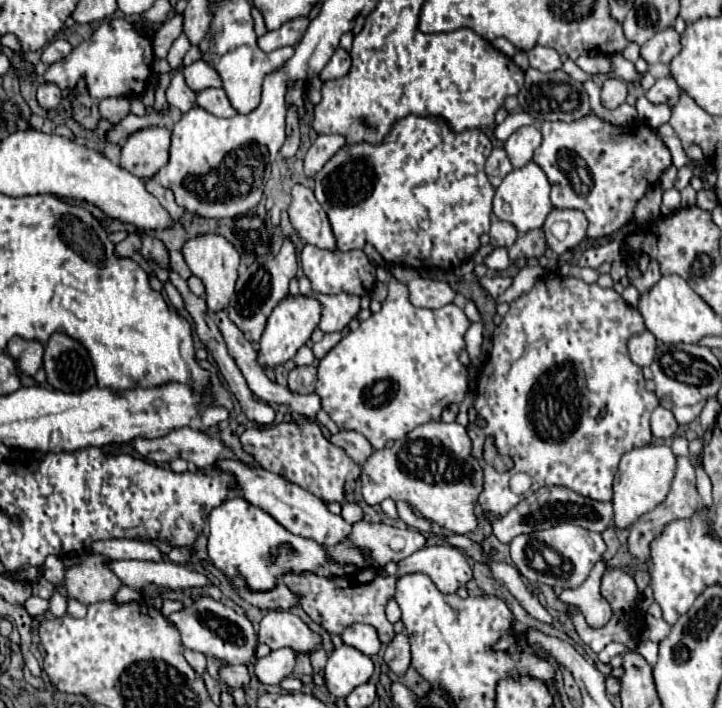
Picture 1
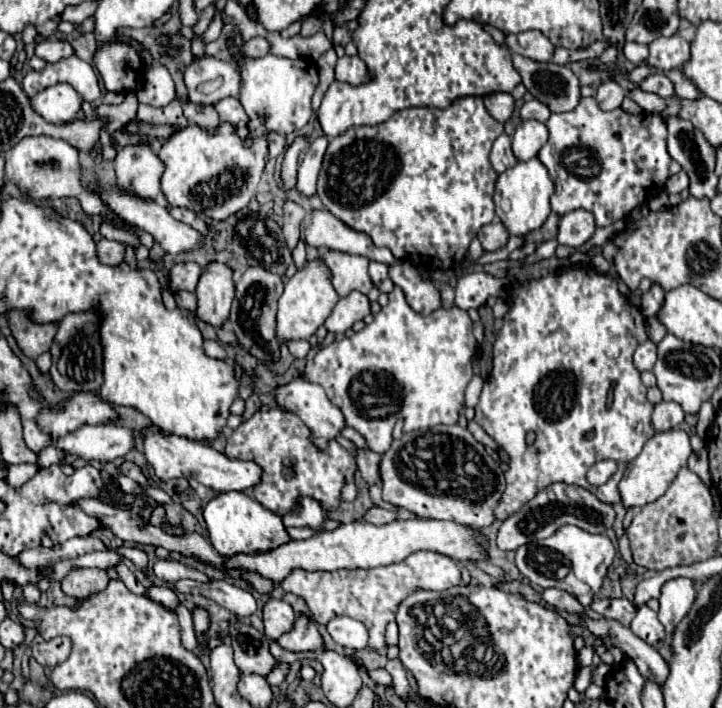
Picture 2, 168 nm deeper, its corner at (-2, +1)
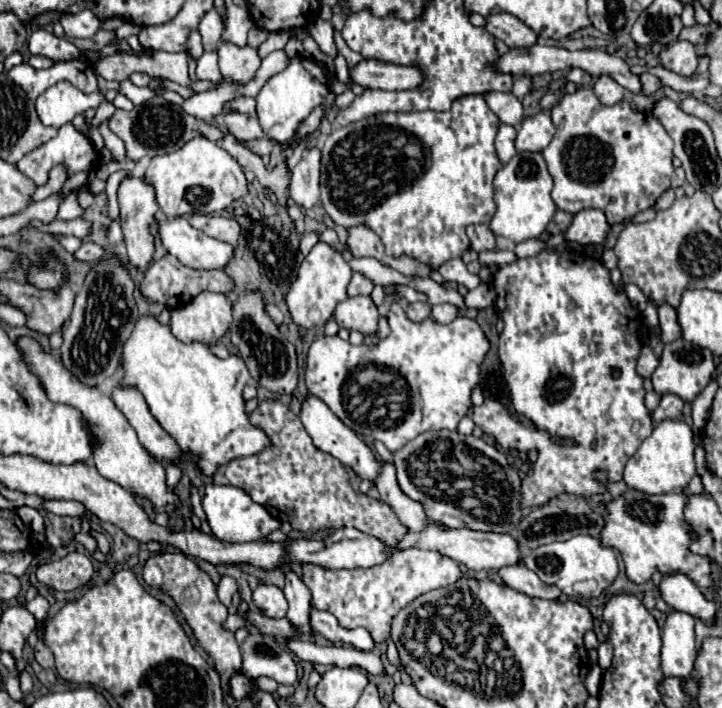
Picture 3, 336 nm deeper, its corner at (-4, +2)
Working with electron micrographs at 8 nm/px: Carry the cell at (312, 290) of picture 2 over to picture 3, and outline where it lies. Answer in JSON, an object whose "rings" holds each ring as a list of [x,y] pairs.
{"rings":[[[318,241],[312,247],[312,251],[304,257],[304,261],[298,269],[298,277],[286,295],[286,303],[288,303],[294,323],[298,323],[302,329],[312,329],[312,327],[324,325],[332,317],[336,305],[340,301],[344,301],[350,277],[352,277],[352,269],[350,269],[348,261],[342,257],[342,253],[338,249],[334,249],[332,245]]]}

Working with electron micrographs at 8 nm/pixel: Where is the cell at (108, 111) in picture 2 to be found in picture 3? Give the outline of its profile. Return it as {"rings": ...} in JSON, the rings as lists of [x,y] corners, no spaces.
{"rings":[[[104,101],[104,103],[96,109],[96,115],[92,117],[92,125],[94,125],[94,127],[100,127],[100,125],[102,125],[102,121],[110,119],[114,111],[116,111],[116,107],[114,107],[110,101]]]}

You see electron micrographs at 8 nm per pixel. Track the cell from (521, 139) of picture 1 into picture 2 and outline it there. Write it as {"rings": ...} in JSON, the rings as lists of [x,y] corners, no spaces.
{"rings":[[[526,120],[516,126],[512,136],[512,150],[520,162],[526,162],[538,154],[538,150],[548,140],[548,128],[542,122]]]}

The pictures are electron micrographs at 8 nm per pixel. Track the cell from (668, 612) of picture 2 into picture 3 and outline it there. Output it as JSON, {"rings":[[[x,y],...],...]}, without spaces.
{"rings":[[[670,611],[662,629],[662,673],[686,681],[692,677],[696,659],[694,617]]]}

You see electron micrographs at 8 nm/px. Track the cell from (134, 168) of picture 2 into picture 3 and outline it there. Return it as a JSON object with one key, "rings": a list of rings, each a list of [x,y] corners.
{"rings":[[[126,177],[118,189],[118,203],[120,203],[120,223],[122,223],[128,261],[140,273],[144,273],[154,255],[154,237],[150,235],[150,225],[156,221],[156,213],[158,213],[154,189],[148,183],[144,183],[144,179]]]}

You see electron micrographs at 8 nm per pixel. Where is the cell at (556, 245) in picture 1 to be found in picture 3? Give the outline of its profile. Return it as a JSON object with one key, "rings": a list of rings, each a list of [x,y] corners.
{"rings":[[[582,209],[574,215],[574,221],[566,231],[566,239],[576,241],[580,245],[602,243],[606,239],[608,229],[610,225],[604,213],[600,213],[600,209]]]}

